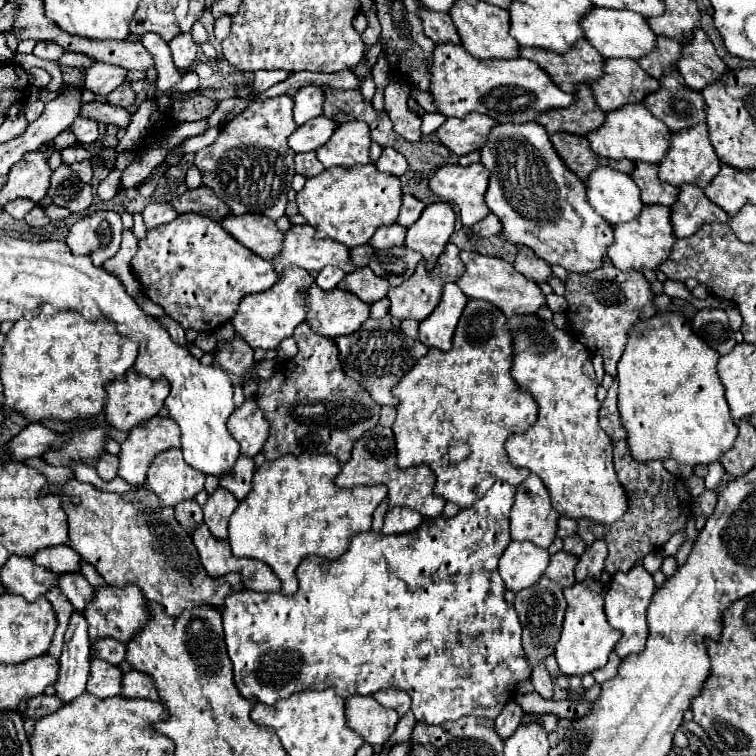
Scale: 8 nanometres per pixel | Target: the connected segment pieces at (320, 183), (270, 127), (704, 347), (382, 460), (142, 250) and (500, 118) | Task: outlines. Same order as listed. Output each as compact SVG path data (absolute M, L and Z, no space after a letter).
M374 164L352 168L332 166L306 180L306 186L296 194L296 204L308 224L316 228L318 238L330 238L354 248L366 244L380 226L390 226L398 220L402 190L396 176L378 172Z
M286 94L270 100L256 100L238 118L222 126L212 146L196 152L194 166L202 172L204 186L212 188L216 196L230 206L232 214L252 212L272 220L284 216L288 204L286 194L294 178L294 152L288 148L286 138L298 128L292 118L292 106L294 102Z
M658 312L630 330L626 350L618 362L618 410L628 432L628 446L634 460L646 462L674 458L690 466L710 464L734 444L738 428L732 422L730 408L724 398L724 386L716 372L718 358L720 354L694 334L690 322L678 312Z
M376 426L372 430L368 430L368 434L364 434L352 450L352 458L350 462L346 462L342 466L342 472L336 476L336 484L340 488L352 488L352 486L368 486L368 484L386 484L388 486L388 502L392 510L394 506L408 506L412 510L418 510L422 516L426 518L436 518L442 514L444 508L444 500L434 496L434 484L436 484L436 476L432 474L432 470L424 464L402 470L396 466L396 440L390 428L384 426Z
M180 214L176 220L148 230L130 266L154 304L162 306L182 328L198 332L220 328L236 314L244 296L264 292L278 280L268 260L242 246L220 222L200 214Z
M440 44L434 48L430 64L430 94L440 114L464 118L470 112L486 114L496 122L530 122L536 114L566 108L574 104L574 96L552 86L550 76L532 60L492 60L480 62L462 46Z

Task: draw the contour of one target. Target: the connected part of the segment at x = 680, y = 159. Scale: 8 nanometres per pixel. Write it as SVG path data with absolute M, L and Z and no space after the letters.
M698 122L690 130L680 130L680 132L672 134L670 148L668 148L664 160L660 160L660 164L658 164L658 178L676 188L682 184L694 184L694 186L704 188L718 174L718 170L720 170L720 160L716 156L716 152L712 150L712 144L708 138L708 128L704 122Z

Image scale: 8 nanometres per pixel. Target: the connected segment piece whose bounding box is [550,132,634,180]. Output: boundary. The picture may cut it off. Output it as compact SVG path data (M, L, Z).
M560 132L560 134L550 134L550 140L552 140L556 152L560 154L560 158L566 162L566 166L574 174L580 176L580 180L586 180L588 174L598 166L610 166L610 168L616 168L626 174L630 174L634 170L634 162L628 162L626 158L620 162L612 162L610 158L596 158L596 154L592 154L592 148L590 148L586 136Z

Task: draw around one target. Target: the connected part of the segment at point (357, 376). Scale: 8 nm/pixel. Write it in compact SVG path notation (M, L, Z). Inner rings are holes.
M392 318L366 320L354 334L334 338L340 350L340 362L344 372L368 388L370 396L380 404L398 406L398 398L392 394L392 388L404 378L408 370L418 362L418 340L408 338L400 328L392 324ZM364 338L364 344L362 344Z

